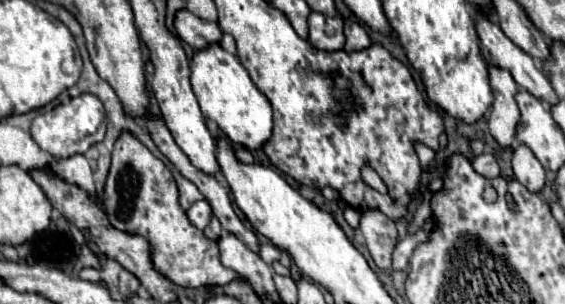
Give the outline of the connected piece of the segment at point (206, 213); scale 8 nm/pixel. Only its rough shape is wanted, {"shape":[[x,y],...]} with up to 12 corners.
{"shape":[[205,199],[187,211],[197,229],[205,229],[213,215]]}

